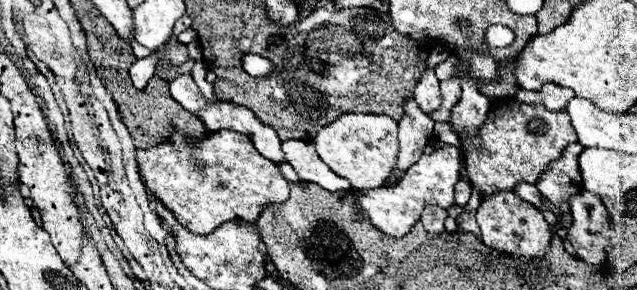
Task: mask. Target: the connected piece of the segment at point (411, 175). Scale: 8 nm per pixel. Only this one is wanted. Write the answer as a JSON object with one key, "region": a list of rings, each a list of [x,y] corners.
{"region":[[[432,139],[426,145],[424,155],[418,159],[406,175],[390,187],[380,187],[380,189],[370,189],[370,191],[360,191],[352,189],[356,209],[370,221],[372,227],[376,227],[380,233],[388,237],[404,237],[406,233],[412,231],[416,221],[420,219],[422,211],[428,205],[438,205],[442,209],[450,209],[454,205],[454,185],[460,179],[460,151],[458,147],[446,145],[438,139]]]}

